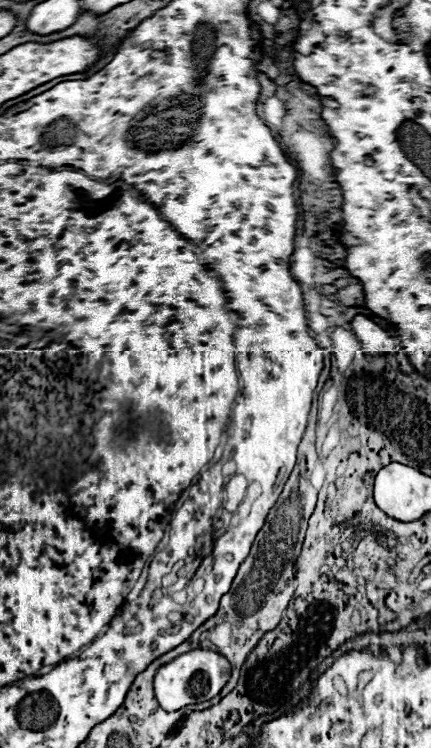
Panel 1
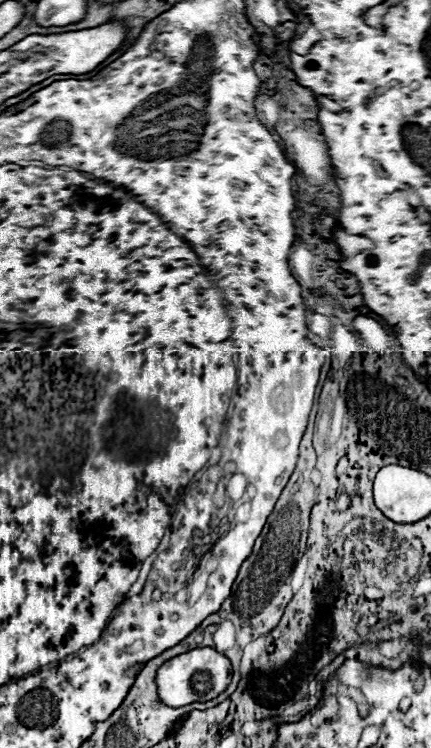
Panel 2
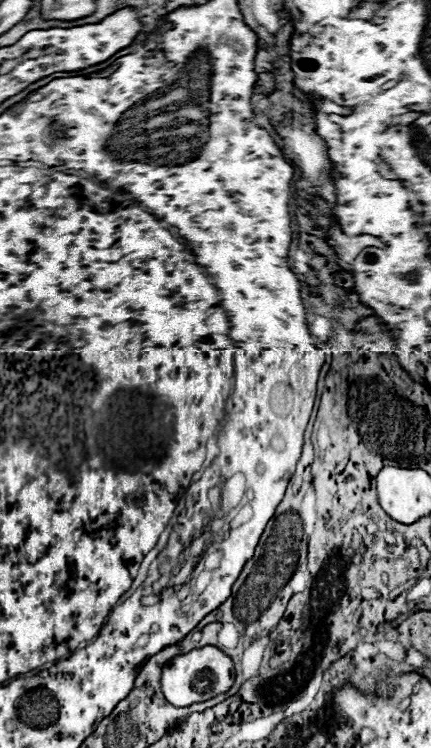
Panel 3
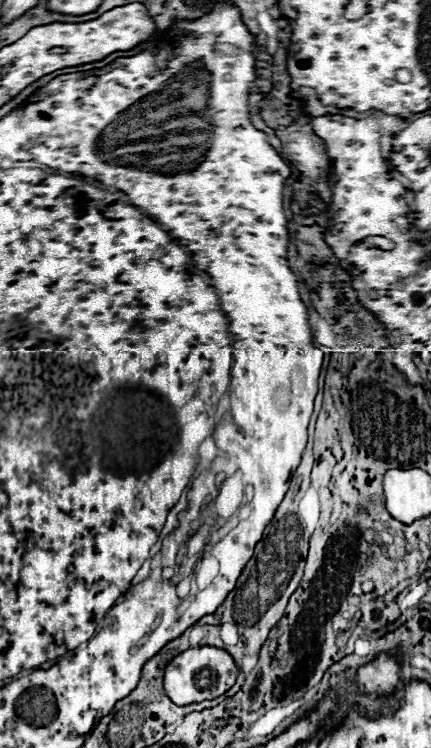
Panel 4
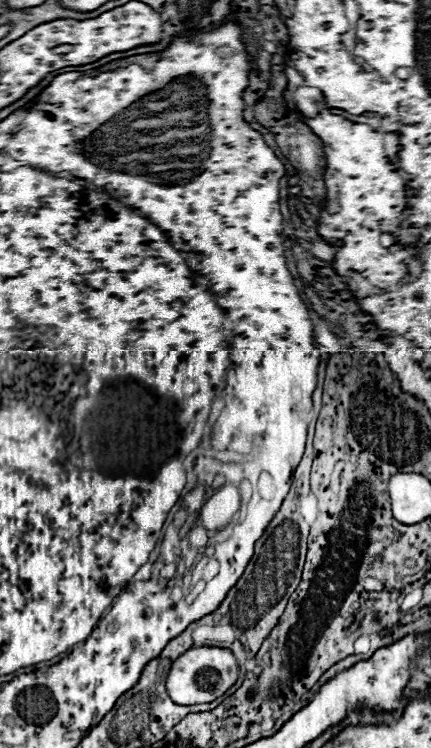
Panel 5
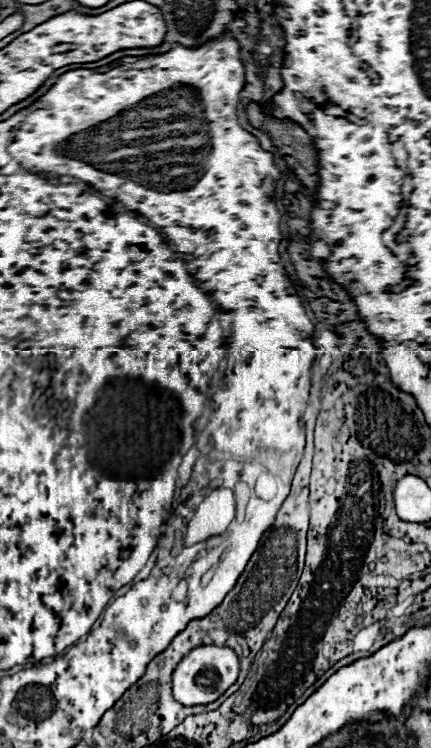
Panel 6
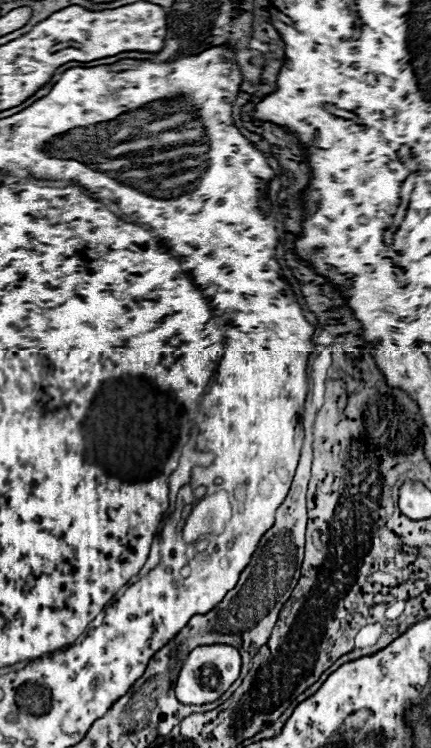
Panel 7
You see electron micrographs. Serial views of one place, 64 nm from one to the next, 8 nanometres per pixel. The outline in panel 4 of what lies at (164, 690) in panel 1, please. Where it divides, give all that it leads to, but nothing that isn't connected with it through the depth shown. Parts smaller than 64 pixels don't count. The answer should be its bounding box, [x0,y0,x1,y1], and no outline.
[164,646,238,706]

